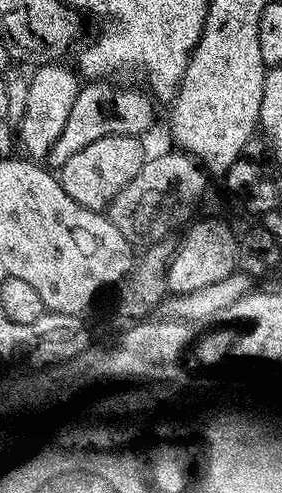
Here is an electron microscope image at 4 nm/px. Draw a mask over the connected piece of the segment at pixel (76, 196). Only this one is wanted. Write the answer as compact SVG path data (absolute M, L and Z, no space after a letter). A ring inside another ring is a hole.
M112 132L89 142L89 146L81 146L58 169L57 175L61 186L75 202L81 202L86 208L106 209L112 197L125 182L141 170L141 166L149 159L149 152L143 149L144 141L137 136L124 132Z

